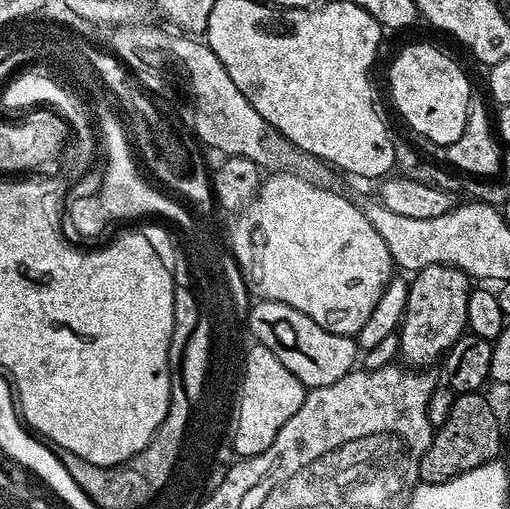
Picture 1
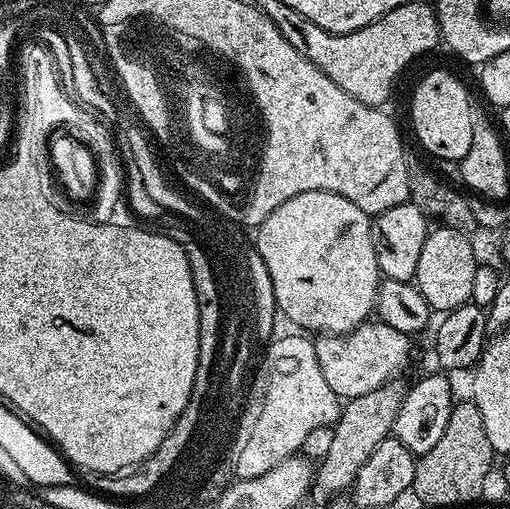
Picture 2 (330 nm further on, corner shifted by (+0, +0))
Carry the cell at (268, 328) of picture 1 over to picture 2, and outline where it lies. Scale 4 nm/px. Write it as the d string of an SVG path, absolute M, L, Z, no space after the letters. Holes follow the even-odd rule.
M365 322L343 336L321 335L315 341L318 366L322 366L326 383L336 396L345 401L353 400L400 378L396 376L402 375L412 360L412 340L409 333L394 330L394 326Z

